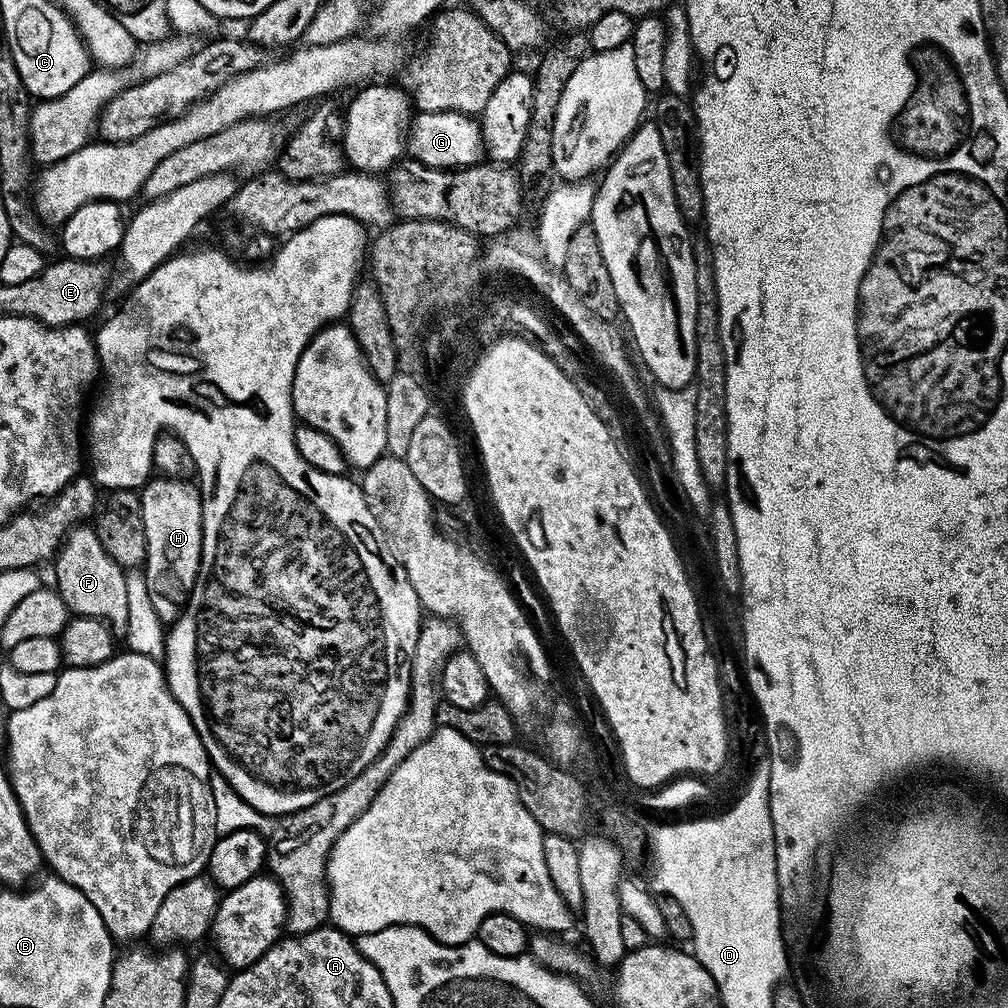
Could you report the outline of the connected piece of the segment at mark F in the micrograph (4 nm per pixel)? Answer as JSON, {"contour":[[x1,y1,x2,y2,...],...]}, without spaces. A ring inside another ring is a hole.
{"contour":[[77,526,68,533,68,539,54,557,56,564,55,587,64,600,69,613,76,616,94,616,113,629,122,630,128,625,126,610,126,572,102,550,95,527]]}

